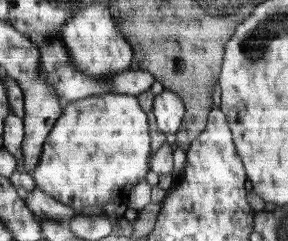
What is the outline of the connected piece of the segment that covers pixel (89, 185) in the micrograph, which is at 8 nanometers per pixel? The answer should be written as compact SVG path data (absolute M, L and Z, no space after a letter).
M95 94L64 106L61 118L54 124L32 178L35 186L60 204L76 211L89 205L105 205L105 201L123 201L135 185L145 181L149 171L151 137L147 113L137 96Z

